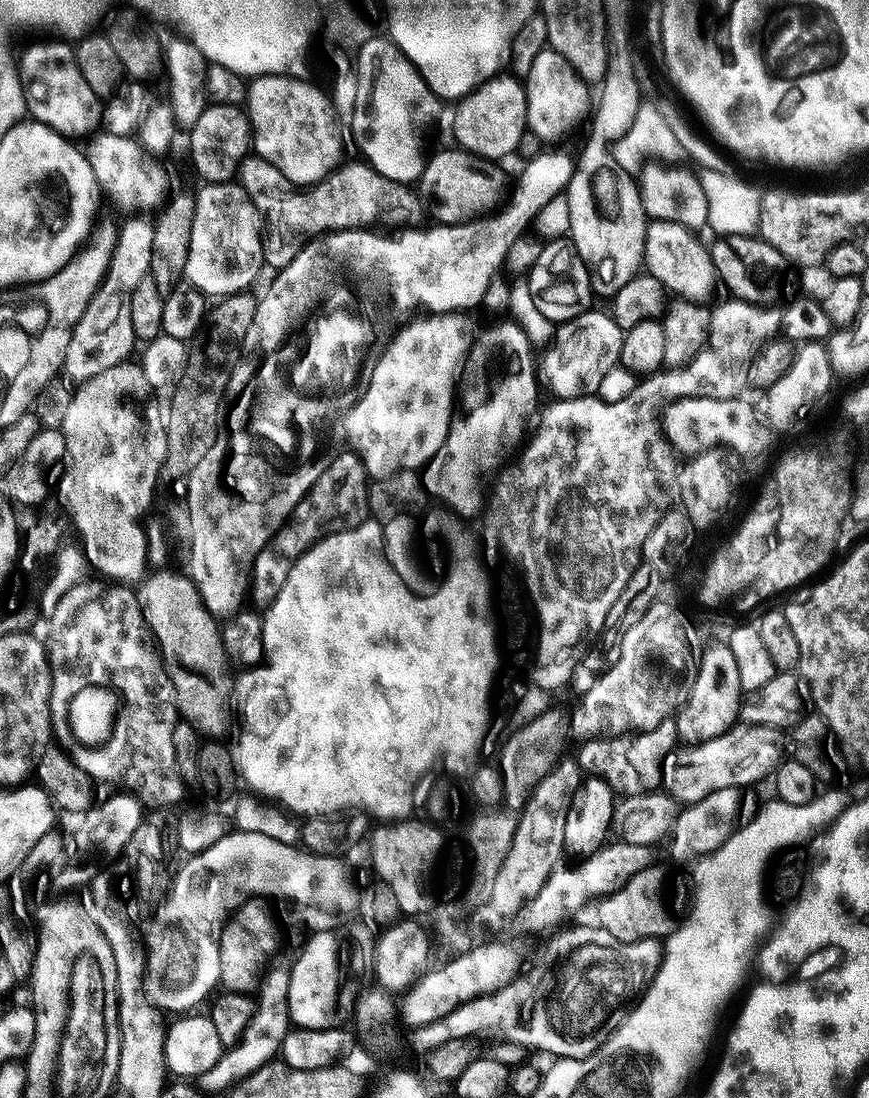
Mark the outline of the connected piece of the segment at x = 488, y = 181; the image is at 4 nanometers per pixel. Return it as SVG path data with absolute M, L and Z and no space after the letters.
M451 146L427 159L420 179L421 193L431 192L434 198L432 214L437 223L447 226L463 224L493 211L504 190L504 174L497 163L475 156L458 146Z

